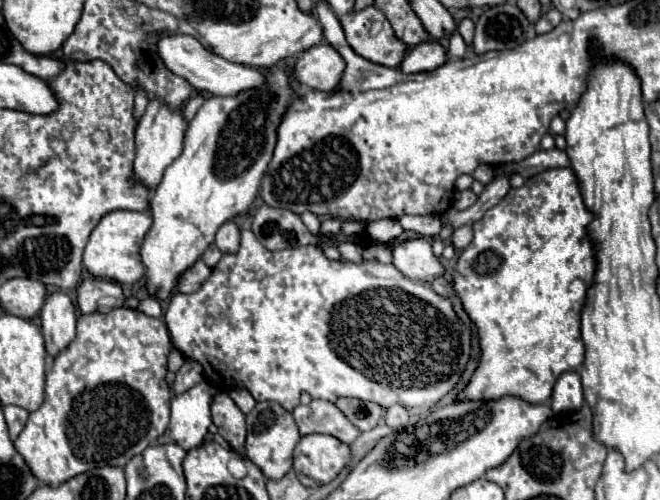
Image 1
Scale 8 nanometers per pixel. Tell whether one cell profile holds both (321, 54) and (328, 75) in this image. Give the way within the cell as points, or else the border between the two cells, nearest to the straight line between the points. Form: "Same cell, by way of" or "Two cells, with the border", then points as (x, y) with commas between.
Same cell, by way of (323, 65)

